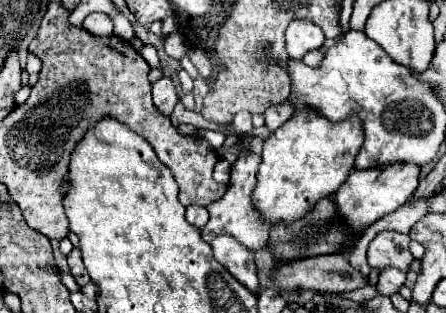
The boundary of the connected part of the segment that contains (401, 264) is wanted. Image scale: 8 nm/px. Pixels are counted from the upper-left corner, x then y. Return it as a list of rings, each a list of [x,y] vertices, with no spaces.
[[[379,232],[367,250],[369,266],[379,272],[387,268],[399,268],[401,272],[407,272],[413,262],[413,256],[409,252],[410,241],[406,234]]]

